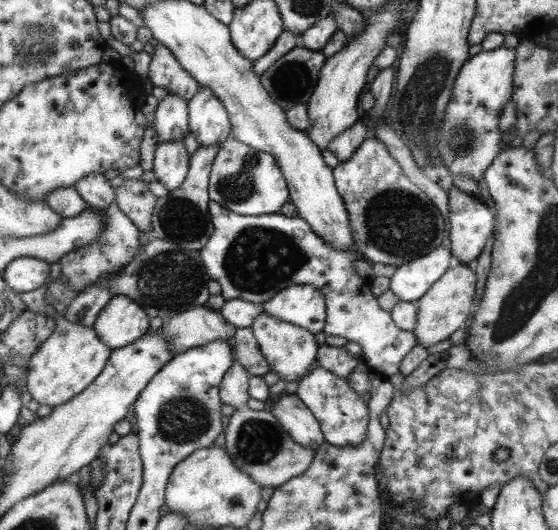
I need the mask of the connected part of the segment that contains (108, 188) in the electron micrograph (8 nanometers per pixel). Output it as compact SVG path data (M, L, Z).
M89 174L74 186L91 208L106 208L116 202L115 189L103 174Z

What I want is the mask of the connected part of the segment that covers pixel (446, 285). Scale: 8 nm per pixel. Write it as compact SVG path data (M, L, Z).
M454 263L430 288L429 292L417 301L417 324L414 325L413 333L417 337L417 344L428 348L442 340L448 340L464 322L468 320L474 300L476 300L476 273L474 267Z

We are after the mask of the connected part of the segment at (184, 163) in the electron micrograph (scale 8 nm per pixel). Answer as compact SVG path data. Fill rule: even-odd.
M182 141L158 142L153 159L153 171L157 182L169 191L180 188L189 174L190 157Z

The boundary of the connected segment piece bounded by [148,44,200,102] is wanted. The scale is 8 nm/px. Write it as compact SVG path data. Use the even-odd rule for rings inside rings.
M158 44L154 48L148 80L152 82L153 86L163 87L186 102L194 98L197 90L200 89L197 79L183 68L173 52L162 44Z

